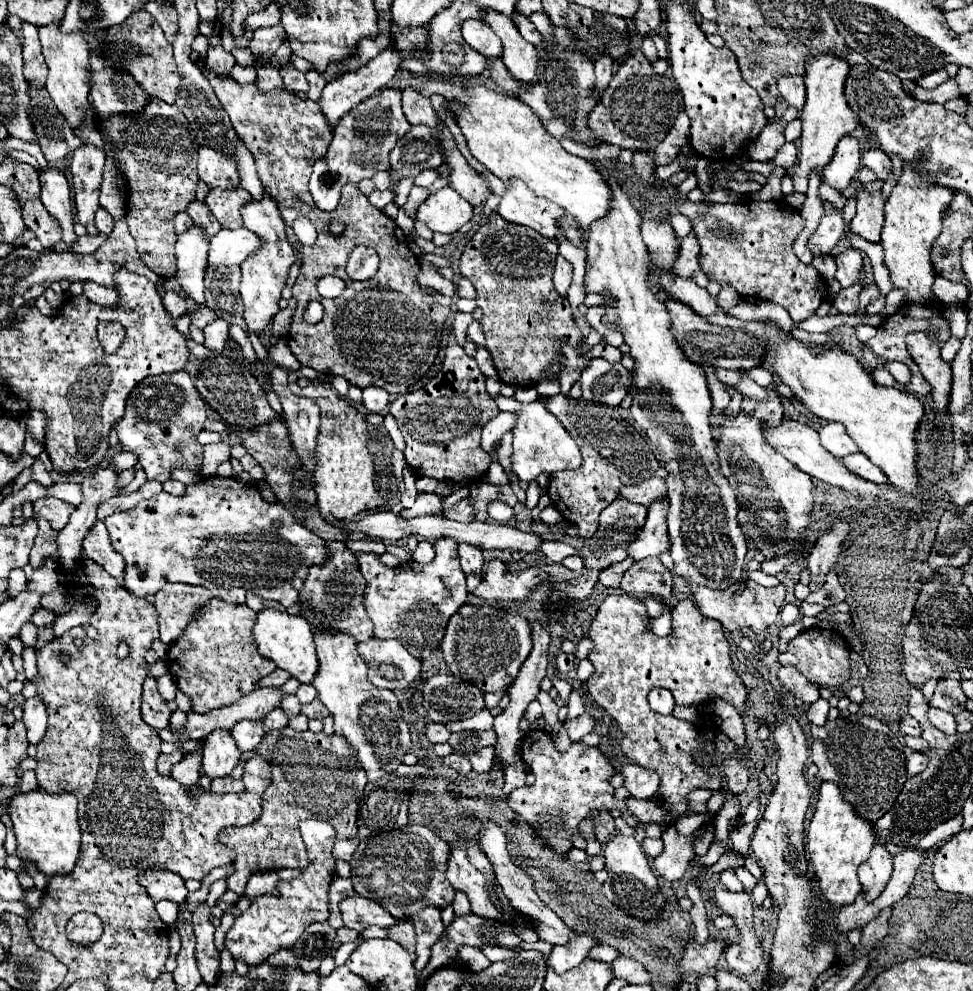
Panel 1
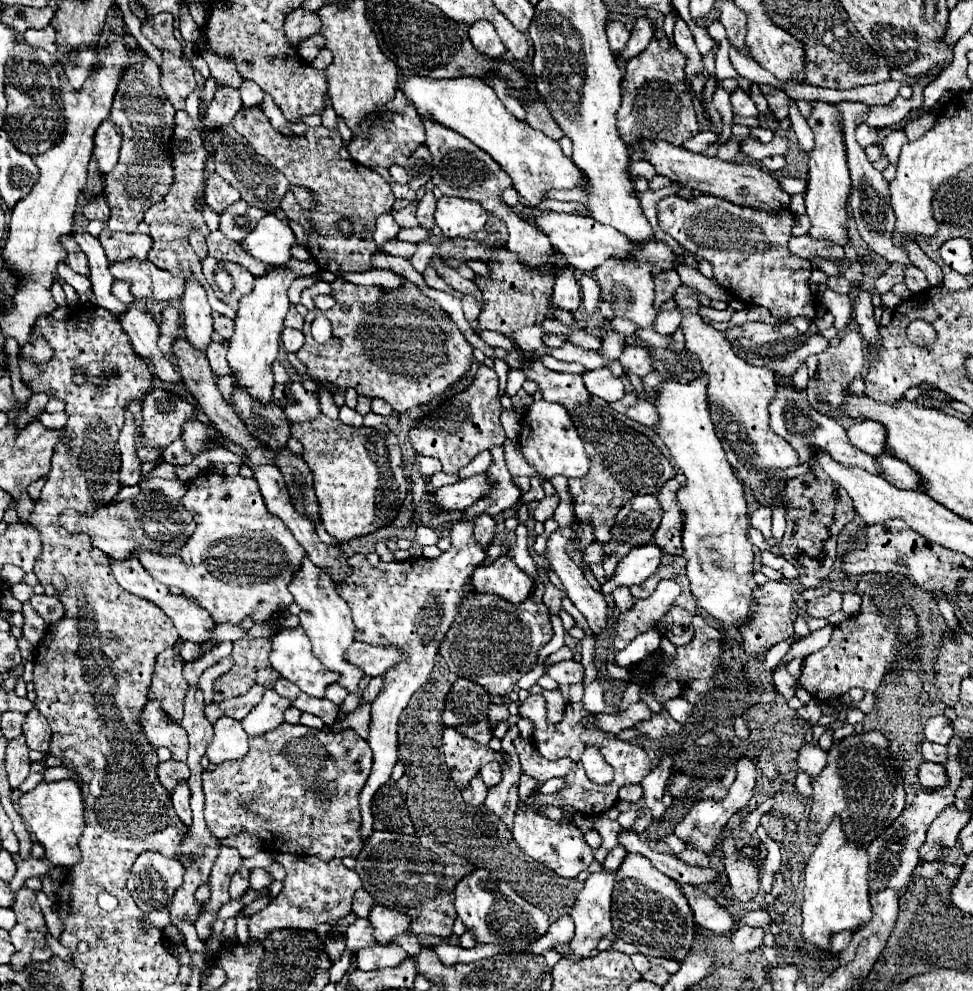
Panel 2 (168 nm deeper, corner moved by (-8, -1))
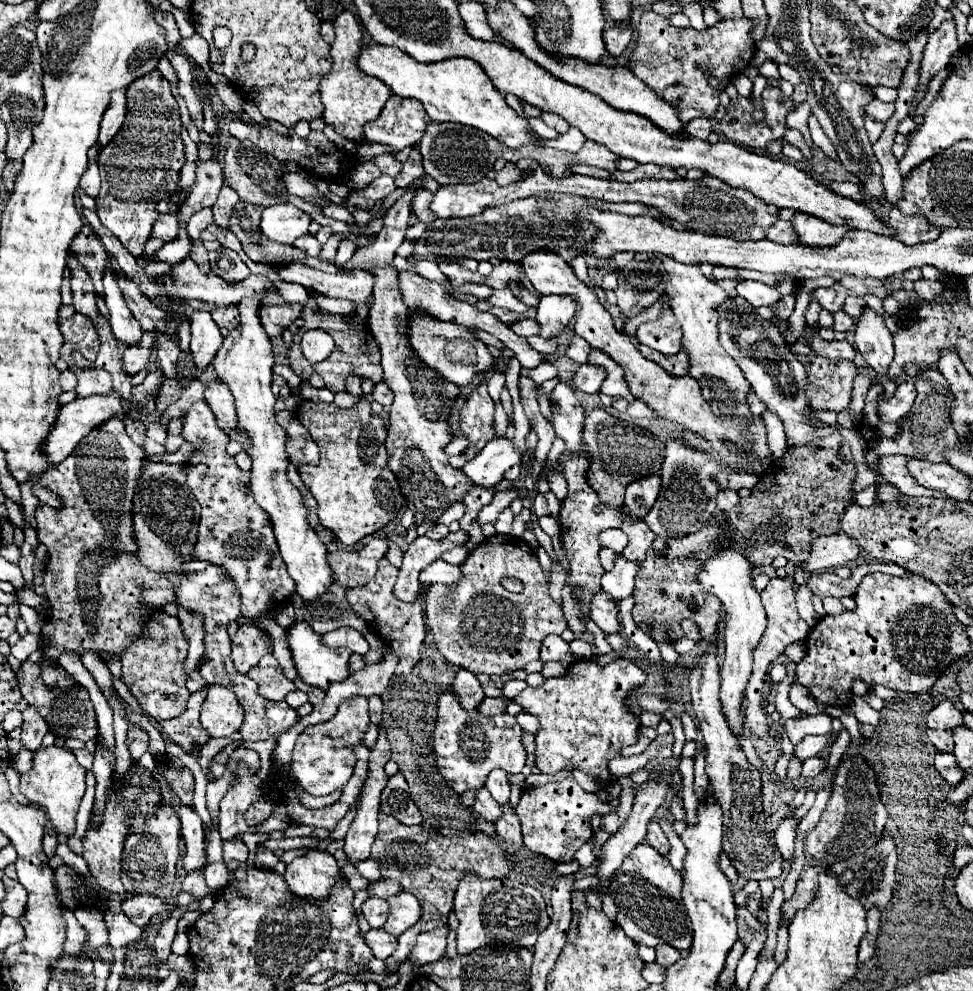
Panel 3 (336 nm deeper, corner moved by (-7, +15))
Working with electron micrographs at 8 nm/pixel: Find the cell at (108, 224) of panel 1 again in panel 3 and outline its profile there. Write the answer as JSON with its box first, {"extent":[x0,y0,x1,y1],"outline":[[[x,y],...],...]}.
{"extent":[81,158,99,198],"outline":[[[91,158],[89,160],[89,168],[85,172],[85,176],[81,178],[81,188],[91,196],[95,198],[99,194],[99,170],[97,170],[97,160]]]}

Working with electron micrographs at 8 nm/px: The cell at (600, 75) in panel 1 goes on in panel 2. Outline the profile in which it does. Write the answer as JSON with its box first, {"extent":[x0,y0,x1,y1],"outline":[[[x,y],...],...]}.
{"extent":[608,22,630,58],"outline":[[[622,22],[608,24],[608,44],[610,44],[614,58],[620,58],[620,52],[624,48],[624,44],[628,42],[628,38],[630,38],[630,30]]]}

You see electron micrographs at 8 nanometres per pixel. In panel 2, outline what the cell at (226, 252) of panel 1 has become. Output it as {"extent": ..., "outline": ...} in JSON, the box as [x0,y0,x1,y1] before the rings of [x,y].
{"extent":[240,214,296,266],"outline":[[[266,214],[258,226],[240,242],[244,252],[248,252],[252,258],[276,266],[290,258],[292,244],[296,244],[296,238],[290,226],[272,214]]]}

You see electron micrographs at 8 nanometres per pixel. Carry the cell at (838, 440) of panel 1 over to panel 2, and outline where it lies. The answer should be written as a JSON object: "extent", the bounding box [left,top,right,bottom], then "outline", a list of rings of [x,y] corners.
{"extent":[848,420,886,456],"outline":[[[864,420],[864,422],[856,422],[848,428],[848,440],[860,448],[866,454],[878,456],[880,452],[884,452],[884,438],[886,438],[886,430],[882,424],[876,424],[872,420]]]}

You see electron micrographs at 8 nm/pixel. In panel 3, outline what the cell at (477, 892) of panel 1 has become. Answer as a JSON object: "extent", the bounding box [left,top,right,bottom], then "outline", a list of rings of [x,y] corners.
{"extent":[453,874,549,954],"outline":[[[467,874],[457,886],[453,910],[459,920],[457,954],[471,954],[485,944],[511,944],[515,948],[533,950],[537,936],[549,924],[549,914],[541,892],[511,878],[483,880]]]}

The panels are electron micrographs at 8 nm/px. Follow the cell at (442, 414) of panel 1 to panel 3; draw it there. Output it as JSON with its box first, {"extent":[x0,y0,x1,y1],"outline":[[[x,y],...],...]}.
{"extent":[461,384,495,458],"outline":[[[479,384],[475,392],[469,396],[465,408],[461,410],[461,432],[473,442],[473,446],[465,452],[467,458],[473,458],[479,452],[479,446],[491,442],[495,438],[493,428],[493,412],[495,404],[487,394],[487,384]]]}

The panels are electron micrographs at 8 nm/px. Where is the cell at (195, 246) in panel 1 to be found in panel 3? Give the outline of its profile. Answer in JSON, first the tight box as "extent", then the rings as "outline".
{"extent":[191,312,223,372],"outline":[[[193,312],[191,314],[191,354],[195,368],[203,372],[207,368],[215,354],[219,352],[223,342],[223,336],[219,332],[219,326],[211,320],[209,312]]]}

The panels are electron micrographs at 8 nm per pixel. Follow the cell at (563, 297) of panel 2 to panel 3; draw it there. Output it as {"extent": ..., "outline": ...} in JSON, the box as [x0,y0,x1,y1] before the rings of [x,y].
{"extent":[537,296,577,338],"outline":[[[541,296],[537,306],[537,322],[539,336],[555,338],[563,332],[563,328],[571,322],[577,312],[577,302],[571,296]]]}

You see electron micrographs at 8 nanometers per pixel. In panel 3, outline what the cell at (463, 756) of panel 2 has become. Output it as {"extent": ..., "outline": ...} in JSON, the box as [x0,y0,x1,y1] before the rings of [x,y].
{"extent":[431,686,527,795],"outline":[[[451,686],[439,692],[435,728],[435,742],[431,750],[435,764],[443,780],[459,795],[475,786],[483,786],[493,768],[501,768],[507,774],[519,774],[525,766],[527,752],[521,744],[523,730],[515,716],[483,716],[479,712],[467,712],[461,708]]]}

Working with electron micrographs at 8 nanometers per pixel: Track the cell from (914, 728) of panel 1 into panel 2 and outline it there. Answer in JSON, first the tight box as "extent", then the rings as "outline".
{"extent":[924,716,954,744],"outline":[[[932,716],[926,720],[926,726],[924,726],[926,740],[938,742],[938,744],[948,744],[952,734],[954,734],[954,730],[946,716]]]}

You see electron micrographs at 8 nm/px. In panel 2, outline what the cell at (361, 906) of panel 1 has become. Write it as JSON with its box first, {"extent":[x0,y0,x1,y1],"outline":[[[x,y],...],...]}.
{"extent":[368,904,410,944],"outline":[[[380,904],[372,906],[368,922],[372,924],[372,934],[376,936],[378,944],[390,944],[396,936],[404,934],[410,928],[410,916],[408,914],[384,908]]]}

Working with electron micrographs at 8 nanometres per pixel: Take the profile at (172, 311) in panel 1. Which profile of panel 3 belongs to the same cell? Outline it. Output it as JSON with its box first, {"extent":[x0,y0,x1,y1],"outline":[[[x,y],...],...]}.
{"extent":[123,332,155,376],"outline":[[[145,332],[141,344],[125,348],[125,352],[123,352],[123,370],[127,370],[129,376],[137,374],[141,368],[145,368],[149,364],[149,358],[151,358],[151,352],[153,352],[153,340],[155,340],[155,336]]]}

